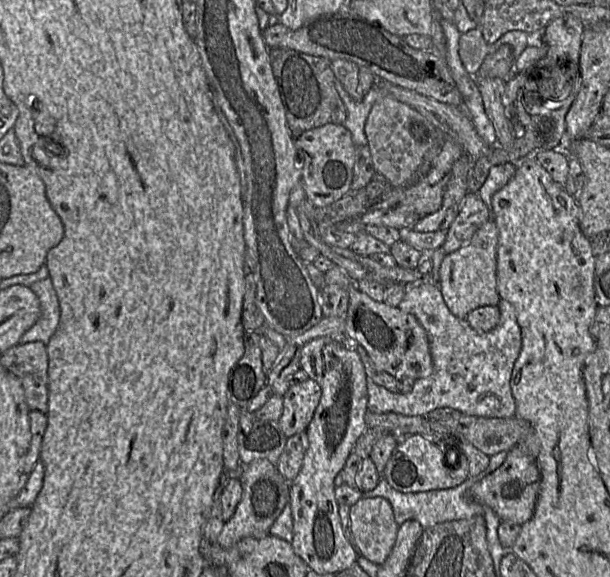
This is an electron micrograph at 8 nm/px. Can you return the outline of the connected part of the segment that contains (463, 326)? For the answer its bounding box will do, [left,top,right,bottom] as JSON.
[367,247,522,418]

